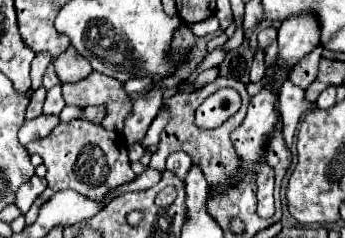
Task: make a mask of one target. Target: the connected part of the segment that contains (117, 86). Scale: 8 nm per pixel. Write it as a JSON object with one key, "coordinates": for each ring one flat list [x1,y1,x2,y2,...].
{"coordinates":[[93,70,87,78,79,82,65,82,63,100,67,106,105,106,103,128,111,132,121,132,127,114,131,114,131,96,125,92,123,84,111,76]]}

